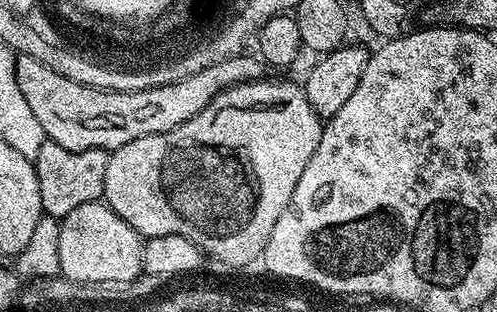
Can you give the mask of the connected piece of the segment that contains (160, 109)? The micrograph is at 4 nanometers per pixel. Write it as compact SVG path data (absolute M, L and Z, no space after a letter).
M245 53L204 67L198 73L174 81L170 85L151 87L141 91L99 91L90 85L77 85L75 81L66 81L66 77L54 73L54 69L46 69L46 65L34 61L34 57L16 55L16 80L18 89L22 89L22 97L26 97L26 105L30 105L34 117L38 117L38 125L42 125L47 138L62 145L62 149L71 151L100 149L111 153L138 137L166 133L190 121L190 117L202 113L202 109L206 109L206 105L213 103L218 93L222 93L226 88L259 80L261 78L260 67L262 68L261 60L255 54Z

